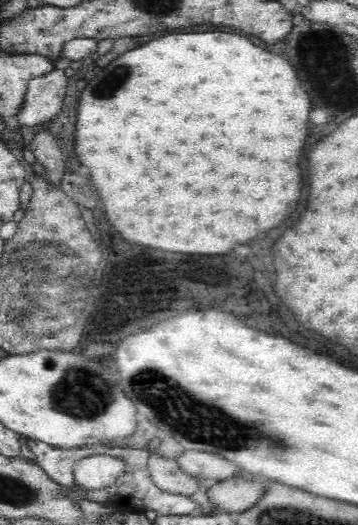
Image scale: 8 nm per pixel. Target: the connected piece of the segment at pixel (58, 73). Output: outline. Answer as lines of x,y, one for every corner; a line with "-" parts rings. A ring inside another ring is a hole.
53,68
47,73
31,78
18,121
27,127
47,123
64,107
67,76
64,71

